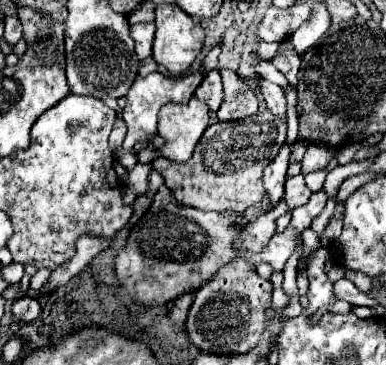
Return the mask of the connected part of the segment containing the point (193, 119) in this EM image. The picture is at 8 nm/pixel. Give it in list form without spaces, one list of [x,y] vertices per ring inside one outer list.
[[[195,96],[187,104],[167,104],[161,108],[159,134],[165,138],[165,146],[159,150],[143,148],[137,156],[139,162],[151,162],[157,156],[165,156],[175,162],[185,162],[193,154],[195,144],[209,126],[209,108]]]

